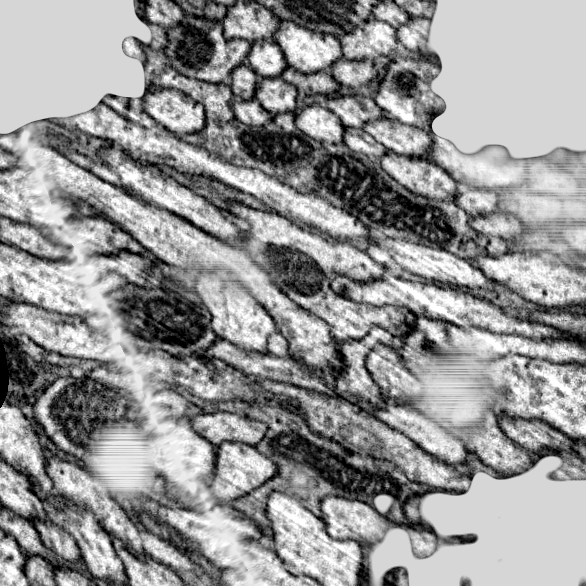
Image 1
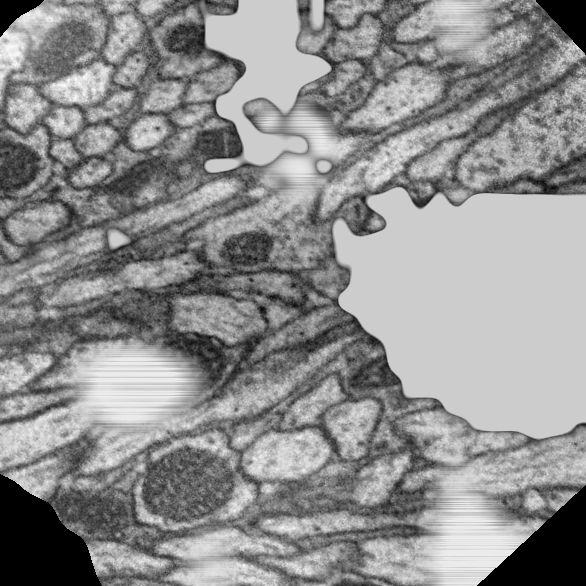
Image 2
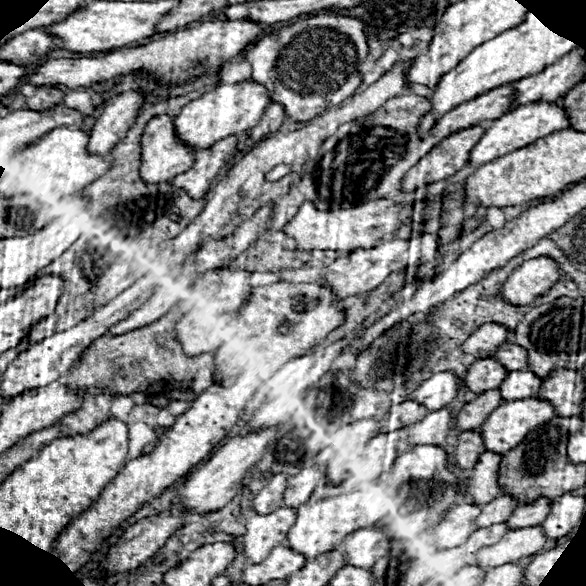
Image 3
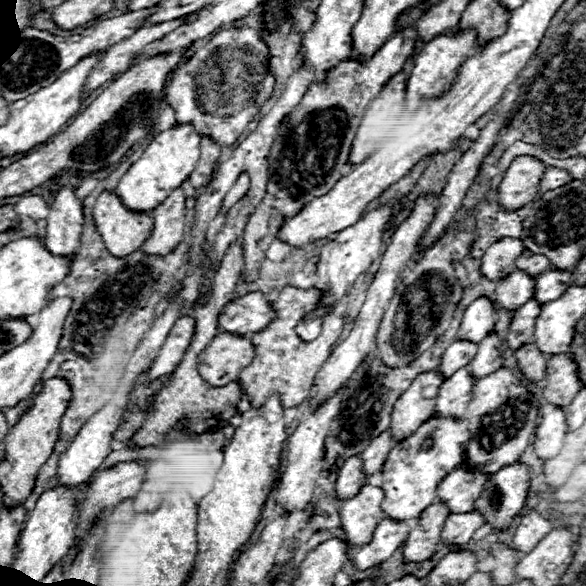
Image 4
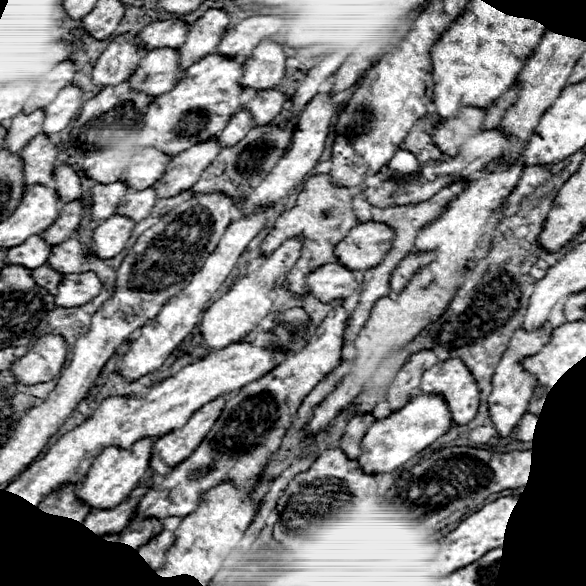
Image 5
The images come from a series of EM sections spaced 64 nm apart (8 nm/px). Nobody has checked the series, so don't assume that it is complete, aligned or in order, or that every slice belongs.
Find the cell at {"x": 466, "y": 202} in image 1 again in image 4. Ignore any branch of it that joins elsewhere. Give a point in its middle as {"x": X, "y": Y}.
{"x": 374, "y": 455}

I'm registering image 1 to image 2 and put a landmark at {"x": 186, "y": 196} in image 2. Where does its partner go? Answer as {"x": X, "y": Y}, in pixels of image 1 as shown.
{"x": 294, "y": 193}

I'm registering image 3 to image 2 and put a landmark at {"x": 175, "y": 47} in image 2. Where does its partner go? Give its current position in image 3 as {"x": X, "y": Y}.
{"x": 420, "y": 484}

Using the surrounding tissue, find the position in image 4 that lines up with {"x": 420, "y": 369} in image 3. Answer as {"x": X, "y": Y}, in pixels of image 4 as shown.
{"x": 448, "y": 314}

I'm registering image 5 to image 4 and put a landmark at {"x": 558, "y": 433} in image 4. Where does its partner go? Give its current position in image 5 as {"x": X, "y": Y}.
{"x": 61, "y": 103}

